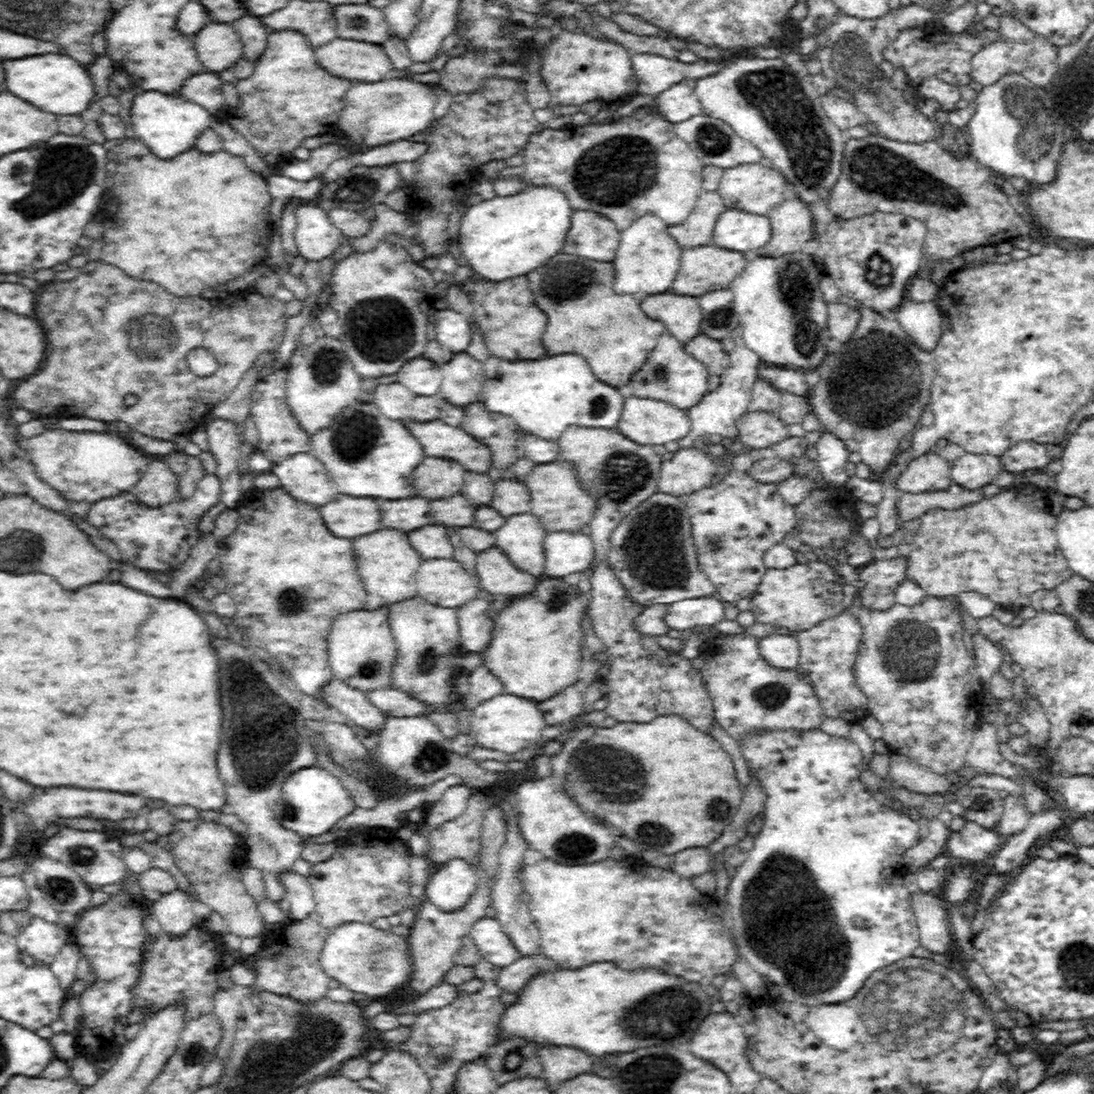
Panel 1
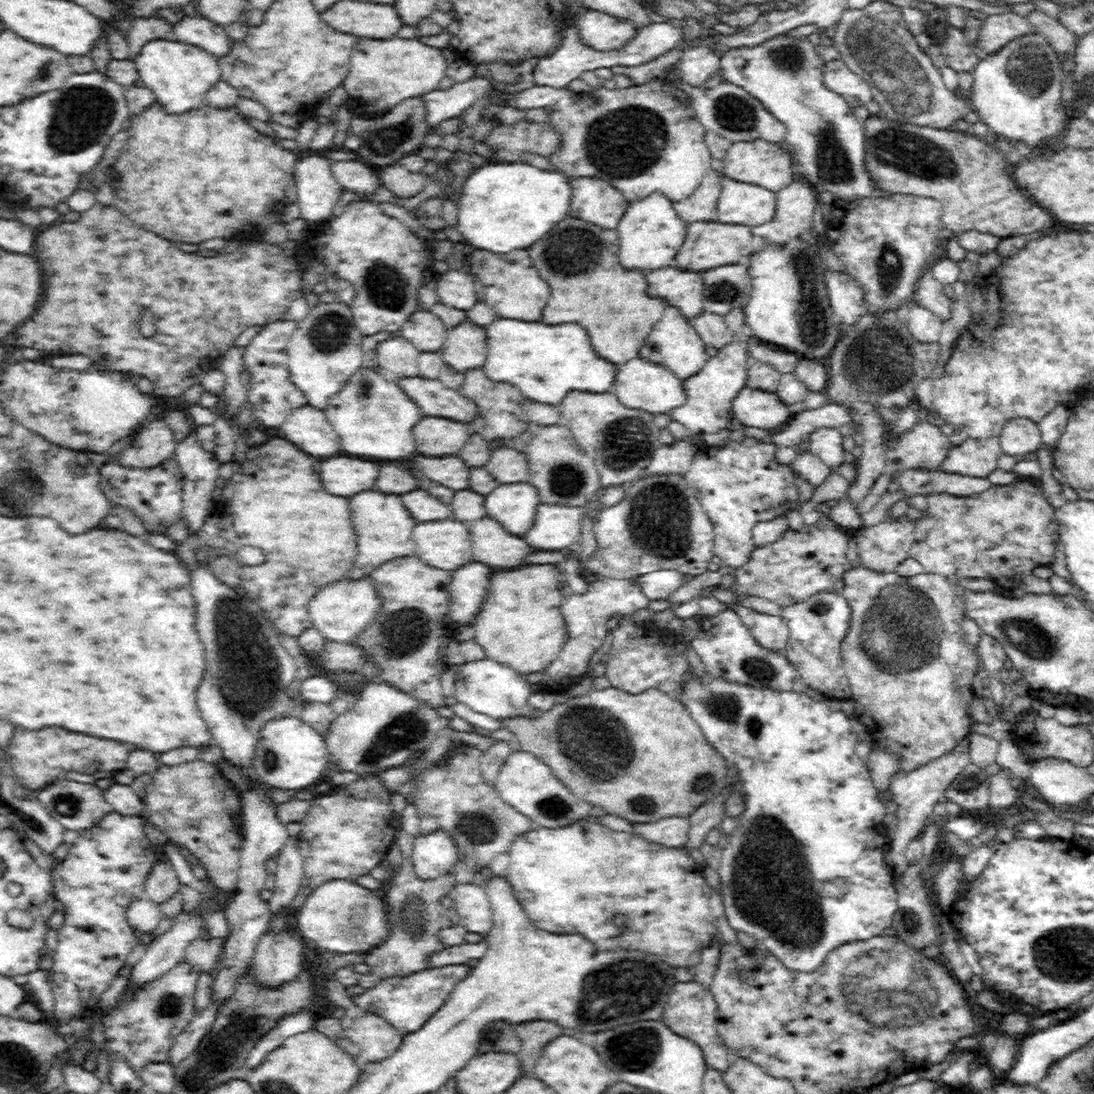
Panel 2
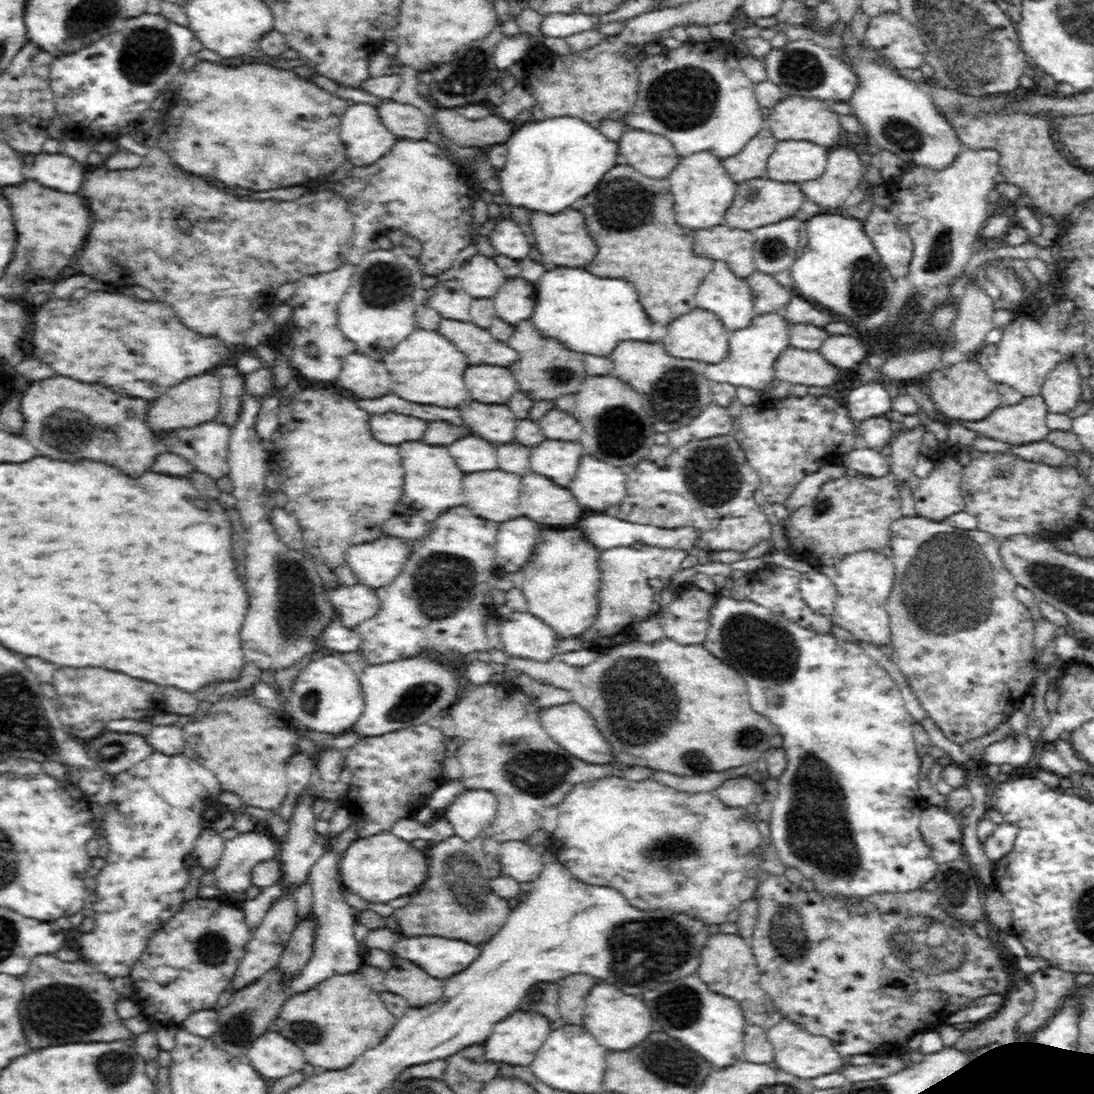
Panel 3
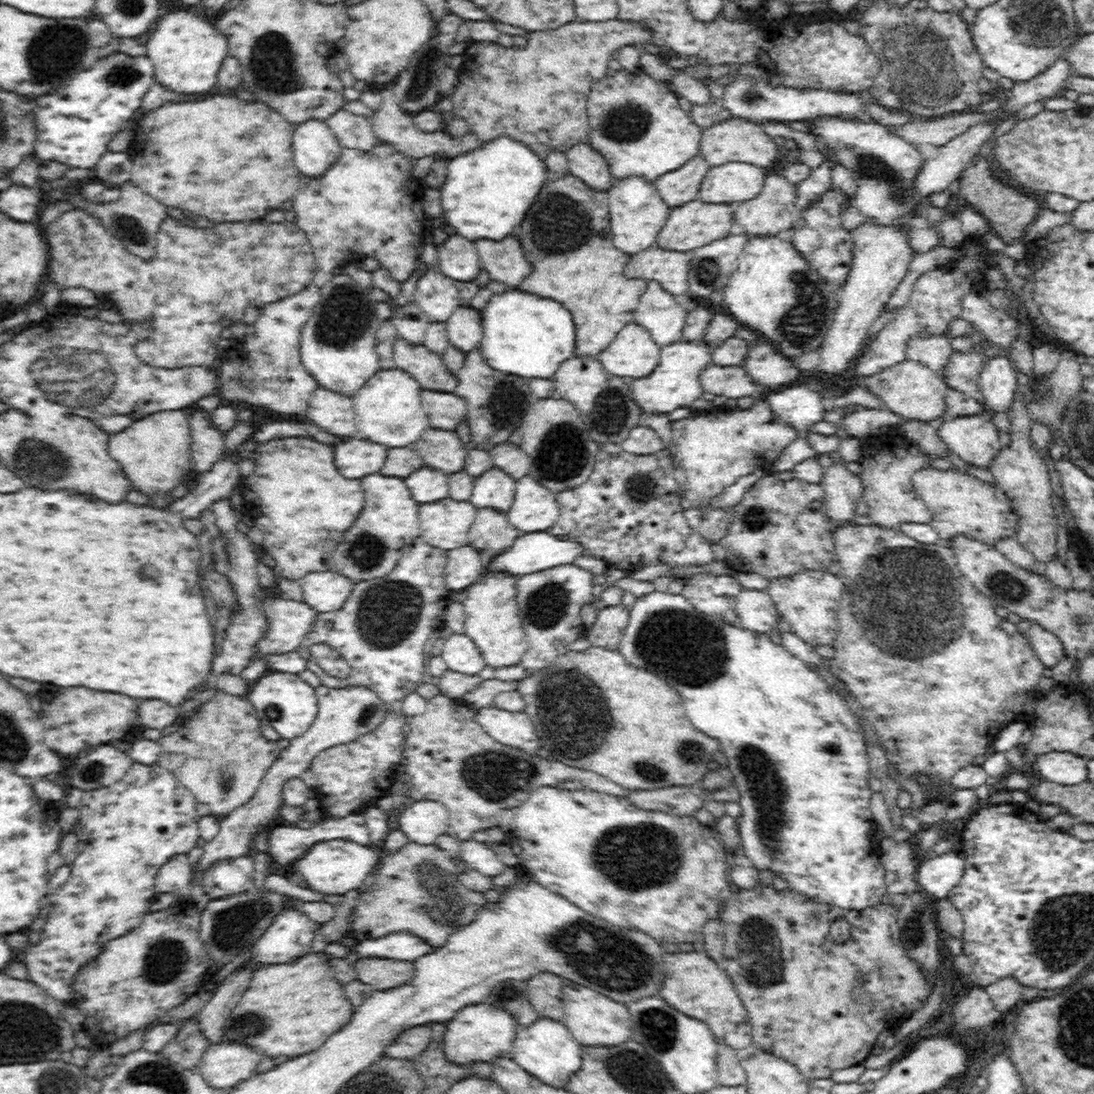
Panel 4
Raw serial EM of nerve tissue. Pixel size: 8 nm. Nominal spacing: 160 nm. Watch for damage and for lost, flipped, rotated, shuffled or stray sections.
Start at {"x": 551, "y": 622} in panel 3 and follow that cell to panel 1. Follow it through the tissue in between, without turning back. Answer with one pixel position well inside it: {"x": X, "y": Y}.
{"x": 536, "y": 648}

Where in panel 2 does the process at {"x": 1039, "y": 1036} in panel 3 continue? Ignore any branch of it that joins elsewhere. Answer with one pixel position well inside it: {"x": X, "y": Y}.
{"x": 1037, "y": 1053}

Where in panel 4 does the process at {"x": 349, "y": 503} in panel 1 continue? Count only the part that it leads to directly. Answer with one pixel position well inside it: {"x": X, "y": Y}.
{"x": 357, "y": 459}

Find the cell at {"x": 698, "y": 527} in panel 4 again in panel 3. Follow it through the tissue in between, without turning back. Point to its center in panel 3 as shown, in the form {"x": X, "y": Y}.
{"x": 808, "y": 490}

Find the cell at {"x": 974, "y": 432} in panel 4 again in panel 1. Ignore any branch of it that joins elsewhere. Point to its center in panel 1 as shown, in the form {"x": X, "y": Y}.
{"x": 973, "y": 472}

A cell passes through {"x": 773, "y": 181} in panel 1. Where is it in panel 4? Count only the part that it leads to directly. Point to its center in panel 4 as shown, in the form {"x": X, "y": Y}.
{"x": 735, "y": 140}

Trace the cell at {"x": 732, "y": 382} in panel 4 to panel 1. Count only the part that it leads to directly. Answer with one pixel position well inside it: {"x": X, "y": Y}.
{"x": 757, "y": 431}

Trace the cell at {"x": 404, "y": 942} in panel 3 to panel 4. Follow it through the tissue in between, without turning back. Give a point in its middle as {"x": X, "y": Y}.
{"x": 406, "y": 948}

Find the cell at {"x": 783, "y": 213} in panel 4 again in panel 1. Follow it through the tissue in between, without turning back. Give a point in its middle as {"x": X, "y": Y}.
{"x": 792, "y": 224}

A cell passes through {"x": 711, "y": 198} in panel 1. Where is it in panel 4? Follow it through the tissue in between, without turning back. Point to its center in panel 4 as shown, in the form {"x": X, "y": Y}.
{"x": 679, "y": 188}

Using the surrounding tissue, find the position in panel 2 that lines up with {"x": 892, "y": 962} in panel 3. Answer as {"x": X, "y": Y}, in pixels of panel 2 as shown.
{"x": 850, "y": 1009}

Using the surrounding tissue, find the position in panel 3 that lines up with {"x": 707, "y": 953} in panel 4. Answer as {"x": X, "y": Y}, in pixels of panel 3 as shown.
{"x": 736, "y": 937}

